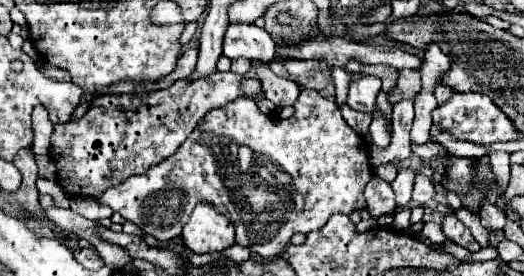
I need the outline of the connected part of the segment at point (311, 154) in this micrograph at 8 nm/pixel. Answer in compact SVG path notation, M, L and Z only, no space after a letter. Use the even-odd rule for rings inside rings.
M303 88L293 110L293 116L285 120L277 114L265 116L257 104L247 98L209 110L191 132L201 136L189 136L173 156L165 158L149 172L131 176L119 186L109 188L97 198L97 202L121 212L125 220L131 220L143 228L145 234L151 234L163 242L179 236L195 204L205 200L223 212L231 222L239 220L239 246L245 246L263 260L269 260L287 248L293 234L307 234L323 228L335 212L351 214L357 208L365 208L363 188L373 176L365 140L343 120L335 102L323 98L317 90ZM227 180L233 180L233 188Z

